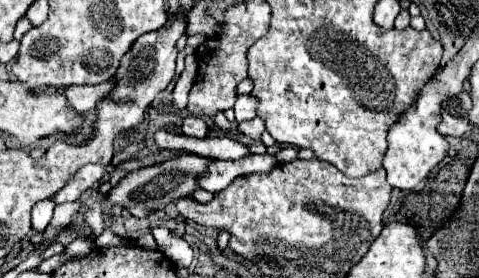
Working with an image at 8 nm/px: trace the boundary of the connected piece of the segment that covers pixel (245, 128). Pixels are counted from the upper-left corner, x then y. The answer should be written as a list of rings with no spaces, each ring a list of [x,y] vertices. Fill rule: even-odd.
[[[254,117],[252,121],[240,123],[238,125],[238,131],[244,133],[246,137],[250,137],[250,139],[260,139],[260,135],[264,133],[264,125],[262,125],[262,121],[258,117]]]

